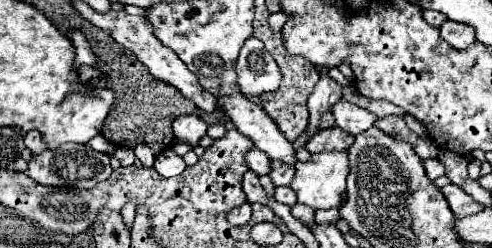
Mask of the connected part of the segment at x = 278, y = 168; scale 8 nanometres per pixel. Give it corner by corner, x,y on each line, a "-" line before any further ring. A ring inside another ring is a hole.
270,160
270,180
274,182
274,186
288,186
292,182
292,176
294,176
294,168
286,168
286,164
278,162
278,160

